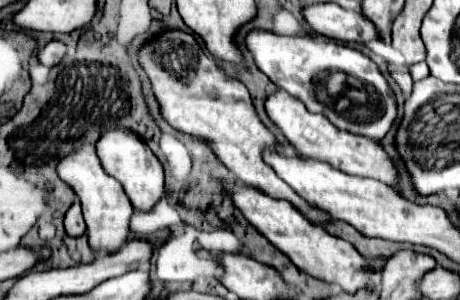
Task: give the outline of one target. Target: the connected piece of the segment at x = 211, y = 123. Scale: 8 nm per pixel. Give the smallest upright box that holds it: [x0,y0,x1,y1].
[139,31,333,225]

